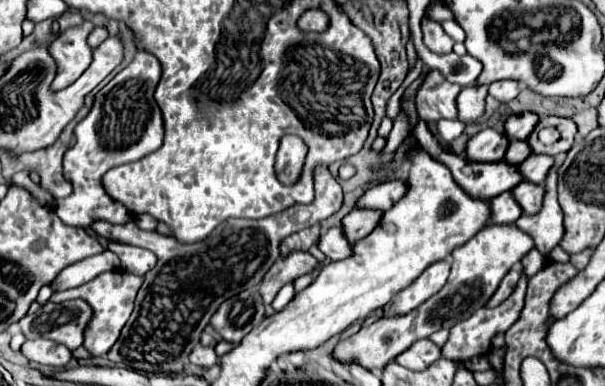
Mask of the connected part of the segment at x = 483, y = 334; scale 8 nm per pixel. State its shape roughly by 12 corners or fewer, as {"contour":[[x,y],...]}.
{"contour":[[528,278],[499,307],[481,307],[451,329],[441,357],[469,361],[491,351],[521,313]]}

